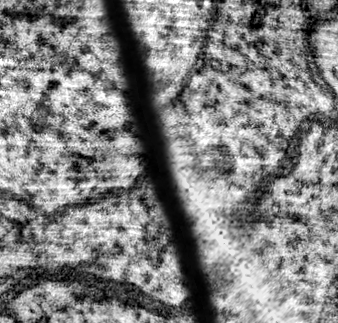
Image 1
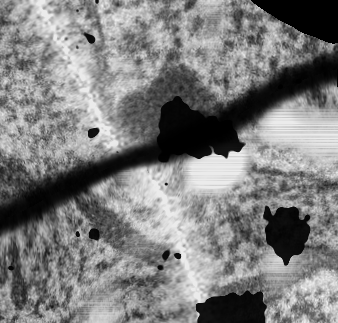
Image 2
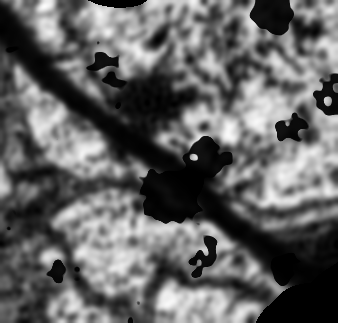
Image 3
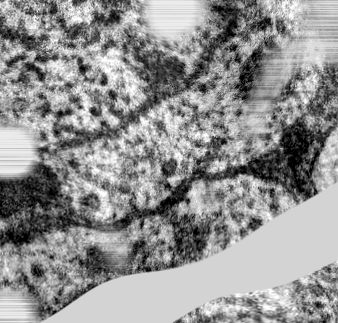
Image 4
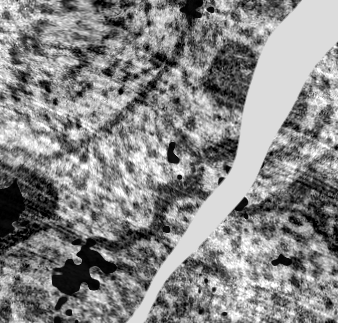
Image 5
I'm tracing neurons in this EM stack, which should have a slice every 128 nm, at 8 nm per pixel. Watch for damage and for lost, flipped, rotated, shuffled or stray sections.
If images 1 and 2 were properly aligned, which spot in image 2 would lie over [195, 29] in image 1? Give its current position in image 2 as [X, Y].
[112, 78]

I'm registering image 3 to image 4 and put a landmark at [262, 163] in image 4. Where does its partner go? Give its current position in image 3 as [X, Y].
[68, 175]

